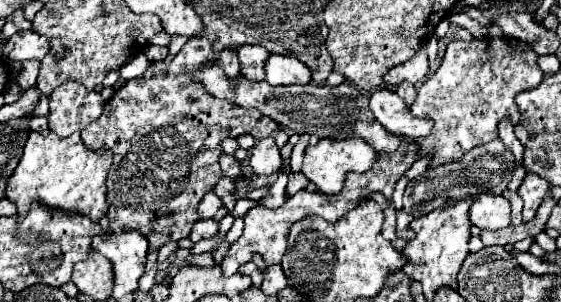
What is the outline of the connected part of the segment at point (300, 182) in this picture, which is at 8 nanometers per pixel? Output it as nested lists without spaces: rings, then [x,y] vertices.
[[[297,171],[297,173],[289,175],[289,185],[287,185],[287,193],[289,193],[289,195],[295,195],[297,191],[305,189],[307,185],[309,185],[309,181],[305,179],[305,175],[303,175],[301,171]]]

